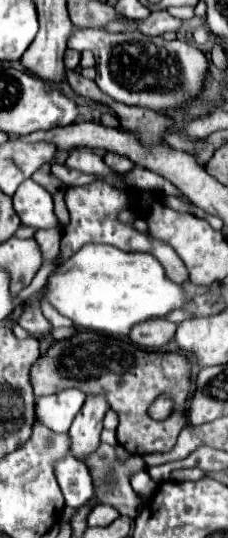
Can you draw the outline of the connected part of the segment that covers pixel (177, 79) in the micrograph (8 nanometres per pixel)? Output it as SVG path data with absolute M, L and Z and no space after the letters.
M75 28L69 48L91 50L97 60L97 86L101 92L127 106L143 106L155 112L183 108L203 92L209 74L209 60L201 48L191 42L167 42L161 36L145 36L141 32L107 32L91 28Z

